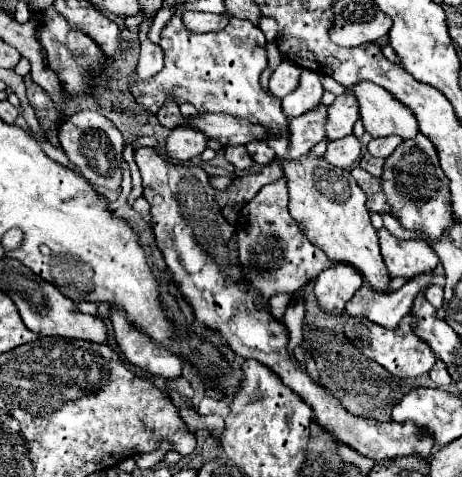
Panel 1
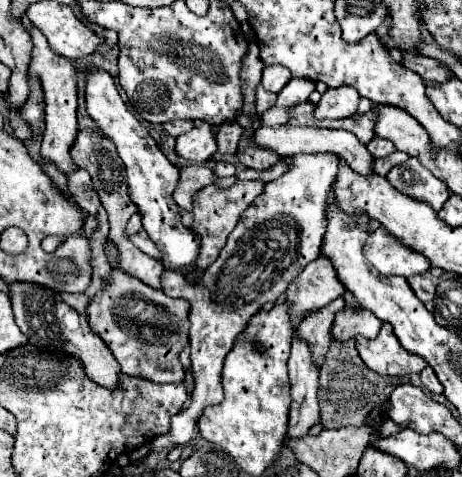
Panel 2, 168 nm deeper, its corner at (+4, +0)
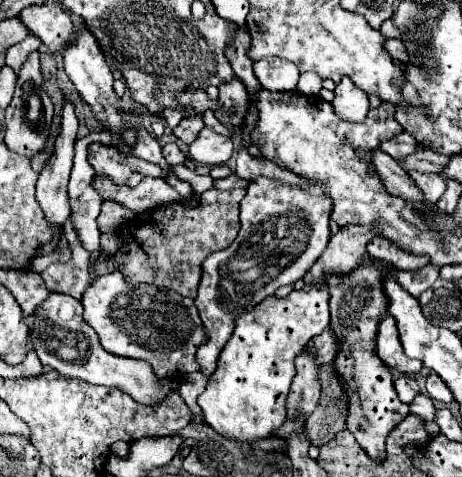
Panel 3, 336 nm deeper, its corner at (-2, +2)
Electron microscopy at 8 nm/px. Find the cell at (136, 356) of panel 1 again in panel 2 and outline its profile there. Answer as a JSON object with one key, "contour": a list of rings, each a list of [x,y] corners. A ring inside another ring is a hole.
{"contour":[[[113,269],[107,279],[109,285],[87,305],[87,319],[93,333],[103,337],[125,375],[155,383],[181,383],[185,371],[179,363],[179,353],[189,343],[189,301],[167,297],[163,291],[141,283],[119,269]],[[133,303],[141,303],[139,307],[143,307],[141,321],[135,313],[137,305]]]}

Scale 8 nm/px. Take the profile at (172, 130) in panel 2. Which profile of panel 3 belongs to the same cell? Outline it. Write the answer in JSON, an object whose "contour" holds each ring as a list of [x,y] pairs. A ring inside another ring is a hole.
{"contour":[[[185,117],[185,119],[181,119],[181,123],[175,127],[175,137],[179,137],[183,143],[193,143],[195,141],[195,137],[199,135],[199,131],[203,129],[205,125],[203,125],[203,119],[201,117]]]}

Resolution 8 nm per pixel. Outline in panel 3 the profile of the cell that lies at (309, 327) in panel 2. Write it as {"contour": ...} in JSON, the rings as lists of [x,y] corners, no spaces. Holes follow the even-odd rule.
{"contour":[[[303,349],[295,357],[295,367],[297,367],[297,375],[293,379],[287,399],[287,411],[289,411],[287,423],[283,423],[283,427],[277,431],[277,437],[287,437],[287,431],[295,427],[295,423],[291,423],[291,415],[295,415],[295,407],[299,407],[299,411],[303,411],[303,415],[309,417],[321,397],[321,379],[319,379],[319,365],[315,353]]]}

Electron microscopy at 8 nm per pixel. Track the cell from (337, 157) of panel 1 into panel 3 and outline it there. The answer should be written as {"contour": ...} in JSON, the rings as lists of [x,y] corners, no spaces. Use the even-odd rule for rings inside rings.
{"contour":[[[257,177],[249,183],[247,195],[241,201],[241,229],[237,239],[227,249],[217,251],[203,261],[203,277],[199,283],[199,295],[195,297],[195,305],[199,309],[207,341],[203,343],[203,347],[197,349],[195,359],[205,377],[211,377],[215,373],[219,355],[227,345],[227,341],[231,339],[239,315],[243,315],[247,309],[253,309],[263,299],[271,297],[281,285],[295,285],[311,269],[315,259],[325,251],[331,237],[329,231],[331,207],[333,199],[327,195],[327,185],[323,183],[305,181],[305,187],[301,187],[301,185],[285,185],[277,179],[267,177]]]}

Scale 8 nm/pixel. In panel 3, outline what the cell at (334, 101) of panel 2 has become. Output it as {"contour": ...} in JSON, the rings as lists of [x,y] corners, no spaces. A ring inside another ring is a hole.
{"contour":[[[343,77],[341,83],[335,87],[335,99],[331,105],[335,109],[335,115],[349,123],[363,121],[369,111],[367,93],[361,91],[349,77]]]}

